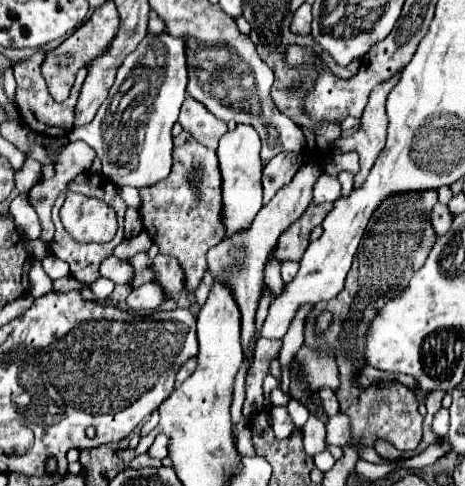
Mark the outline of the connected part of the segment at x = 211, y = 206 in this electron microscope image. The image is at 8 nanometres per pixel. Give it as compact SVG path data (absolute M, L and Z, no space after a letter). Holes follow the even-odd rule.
M181 131L175 137L175 147L173 147L173 169L169 173L167 179L151 185L149 189L141 189L141 219L143 219L143 227L149 233L149 237L153 239L153 243L159 247L159 253L175 257L185 273L185 291L187 293L195 293L199 281L203 279L203 273L207 271L207 261L205 255L209 251L209 247L217 245L221 241L221 237L225 235L223 229L223 197L221 197L221 177L219 177L219 163L217 163L217 155L215 151L203 147L201 143L197 143L187 131ZM195 195L201 195L201 201L195 203Z

